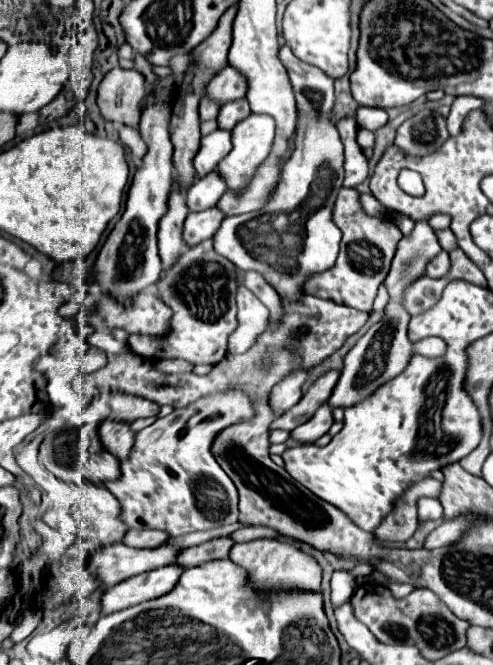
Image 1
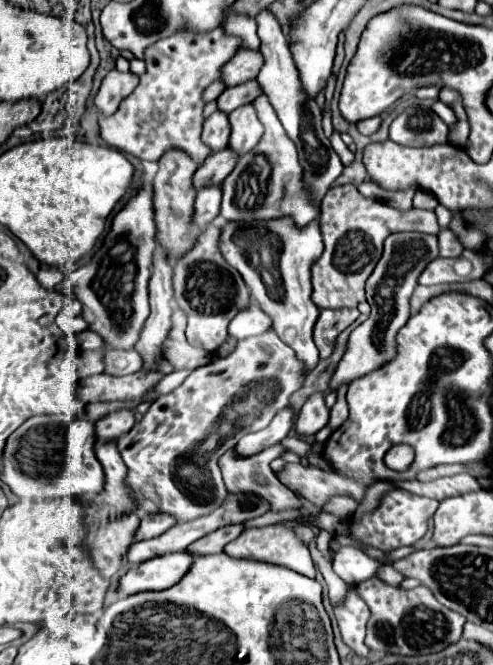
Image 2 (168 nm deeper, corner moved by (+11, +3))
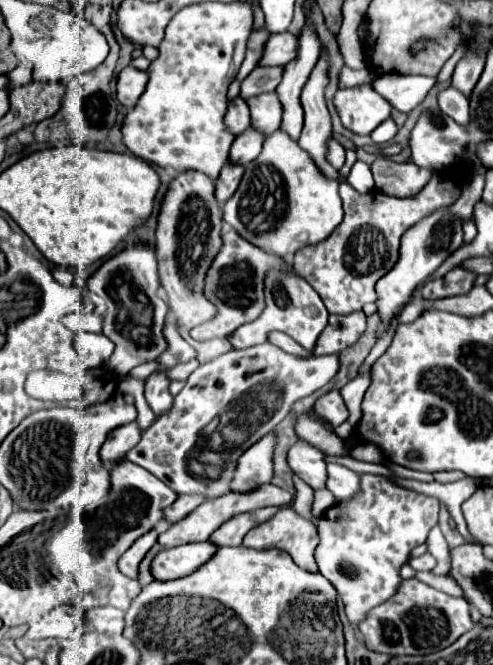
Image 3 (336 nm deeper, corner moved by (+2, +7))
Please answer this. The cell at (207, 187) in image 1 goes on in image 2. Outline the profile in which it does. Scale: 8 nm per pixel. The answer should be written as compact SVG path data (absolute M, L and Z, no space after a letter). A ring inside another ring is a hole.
M225 149L219 153L211 153L195 171L193 175L193 187L195 189L203 189L203 187L213 187L219 185L235 167L237 157Z

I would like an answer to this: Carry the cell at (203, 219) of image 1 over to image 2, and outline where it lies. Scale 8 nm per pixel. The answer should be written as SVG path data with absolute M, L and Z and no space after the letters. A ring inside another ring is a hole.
M219 185L197 191L191 225L197 229L209 225L219 215L219 207L221 207L221 187Z

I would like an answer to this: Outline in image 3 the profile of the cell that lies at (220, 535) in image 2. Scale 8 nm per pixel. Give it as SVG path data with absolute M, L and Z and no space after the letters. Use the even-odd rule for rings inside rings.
M262 507L258 511L248 511L248 513L242 513L242 515L234 515L214 531L210 541L216 543L218 547L222 547L222 545L236 547L236 545L242 543L242 537L252 527L268 521L276 511L278 511L278 507Z

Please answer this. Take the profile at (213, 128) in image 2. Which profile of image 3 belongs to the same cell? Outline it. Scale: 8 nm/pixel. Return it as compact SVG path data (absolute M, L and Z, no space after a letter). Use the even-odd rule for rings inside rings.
M236 97L230 101L228 113L226 113L226 127L234 135L240 135L250 127L250 109L242 97Z

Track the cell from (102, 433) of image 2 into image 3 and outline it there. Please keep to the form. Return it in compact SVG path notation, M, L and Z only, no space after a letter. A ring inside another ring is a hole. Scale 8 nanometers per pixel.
M136 421L128 423L126 427L118 427L118 431L112 431L110 439L106 439L106 443L102 445L100 459L110 469L116 463L120 463L122 459L126 459L126 451L136 447L138 441L140 441L140 429Z

